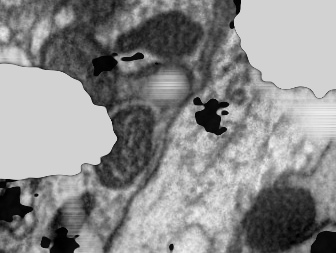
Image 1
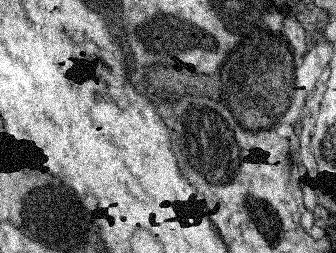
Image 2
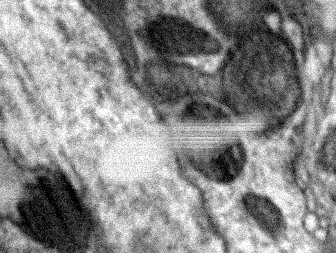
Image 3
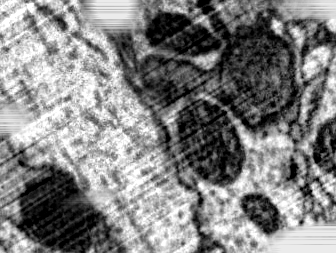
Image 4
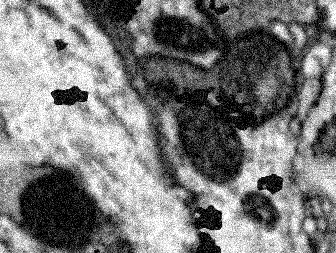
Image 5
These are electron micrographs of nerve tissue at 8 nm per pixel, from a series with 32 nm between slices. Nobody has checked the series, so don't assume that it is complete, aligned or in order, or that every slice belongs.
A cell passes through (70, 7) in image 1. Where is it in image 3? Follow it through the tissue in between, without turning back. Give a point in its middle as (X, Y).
(271, 18)

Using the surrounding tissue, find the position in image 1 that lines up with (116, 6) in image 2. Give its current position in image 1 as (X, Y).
(219, 6)

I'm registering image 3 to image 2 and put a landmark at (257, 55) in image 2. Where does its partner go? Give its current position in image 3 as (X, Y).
(258, 55)

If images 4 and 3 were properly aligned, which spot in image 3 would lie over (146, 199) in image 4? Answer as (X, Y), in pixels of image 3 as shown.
(145, 200)

